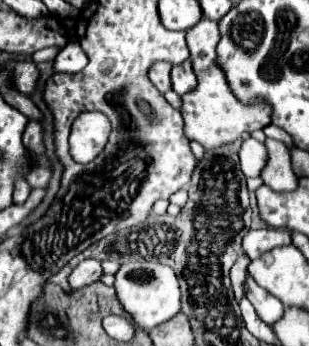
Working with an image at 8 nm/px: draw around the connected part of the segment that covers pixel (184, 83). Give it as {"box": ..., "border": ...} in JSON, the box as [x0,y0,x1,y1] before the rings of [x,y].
{"box":[172,59,196,95],"border":[[[186,59],[172,67],[172,89],[178,95],[184,95],[196,87],[196,75],[192,71],[192,61]]]}

